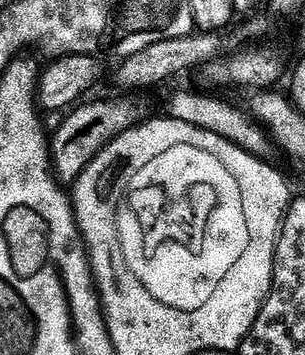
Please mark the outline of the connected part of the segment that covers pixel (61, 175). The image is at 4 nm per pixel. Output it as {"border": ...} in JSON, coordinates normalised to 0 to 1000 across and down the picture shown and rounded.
{"border":[[[308,285],[298,296],[259,293],[213,321],[197,358],[170,377],[164,411],[164,451],[170,485],[207,524],[239,524],[262,504],[262,493],[328,437],[328,425],[364,408],[413,363],[456,349],[449,307],[413,290],[374,293],[361,285]]]}

